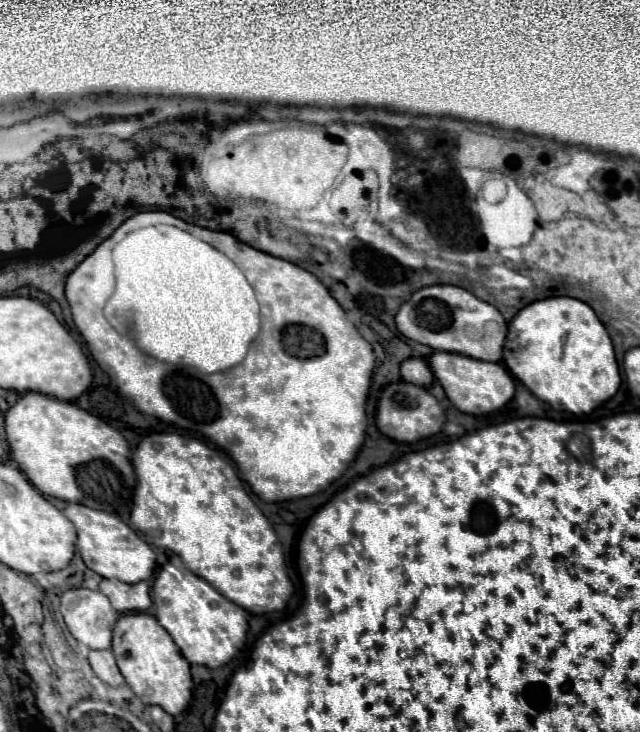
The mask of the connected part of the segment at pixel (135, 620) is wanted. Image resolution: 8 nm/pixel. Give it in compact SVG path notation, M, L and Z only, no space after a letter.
M140 612L122 614L114 628L112 652L124 680L144 704L156 704L172 716L180 714L188 706L192 698L190 664L186 662L186 658L182 658L178 646L170 638L170 634L162 630L154 616Z

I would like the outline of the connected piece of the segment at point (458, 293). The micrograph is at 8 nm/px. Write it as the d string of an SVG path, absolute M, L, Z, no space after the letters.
M440 284L414 292L412 298L404 302L400 312L396 314L396 326L406 338L426 344L432 350L456 352L488 362L502 360L502 346L508 330L506 320L492 304L476 298L464 288Z

